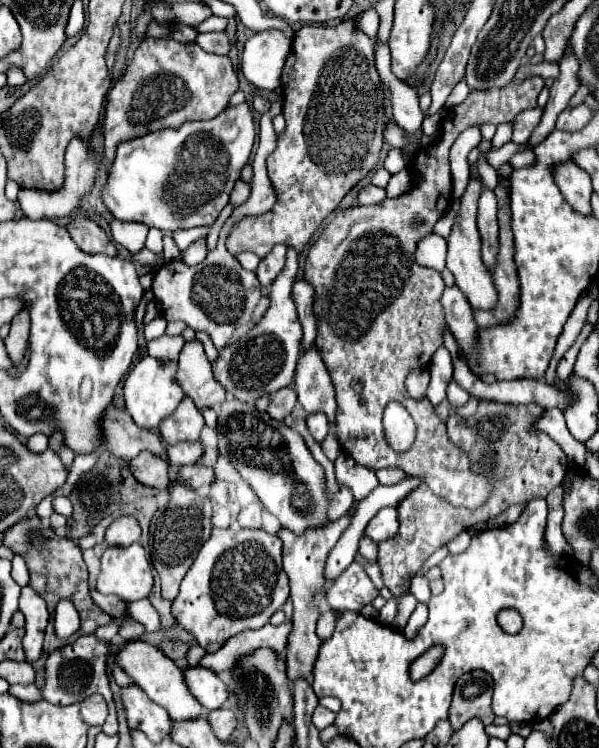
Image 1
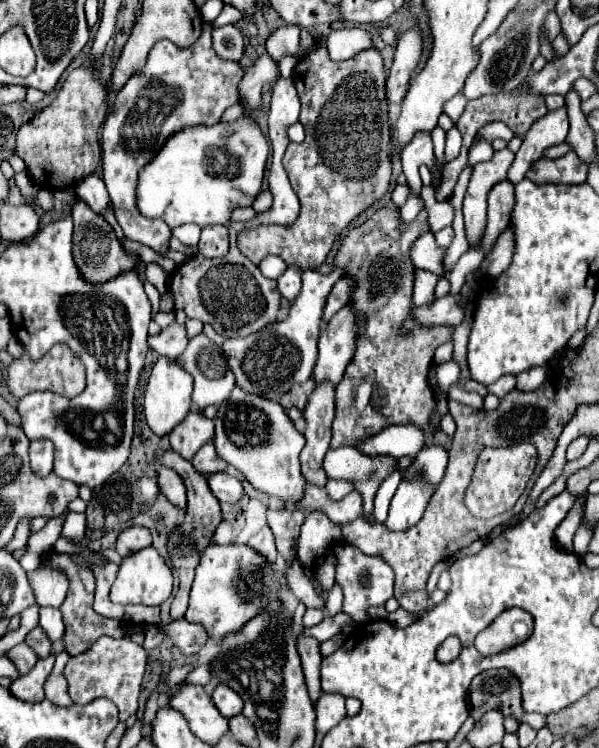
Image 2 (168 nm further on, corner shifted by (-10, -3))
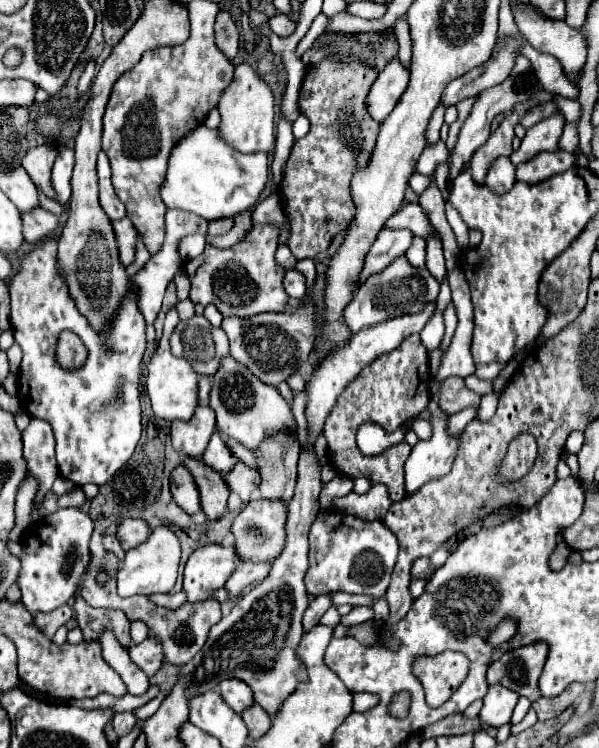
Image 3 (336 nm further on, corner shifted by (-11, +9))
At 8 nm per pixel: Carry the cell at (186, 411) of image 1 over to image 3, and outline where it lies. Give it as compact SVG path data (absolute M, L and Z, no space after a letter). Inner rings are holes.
M198 406L188 422L184 420L172 422L170 426L172 446L174 450L190 458L200 458L210 442L214 428L216 428L214 410L210 406Z

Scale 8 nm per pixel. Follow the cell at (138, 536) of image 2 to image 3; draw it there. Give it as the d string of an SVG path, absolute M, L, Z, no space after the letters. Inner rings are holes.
M126 518L126 520L120 522L116 538L120 540L120 544L122 544L124 550L132 550L132 548L140 546L142 542L146 542L148 532L150 532L150 528L148 528L148 524L144 520Z

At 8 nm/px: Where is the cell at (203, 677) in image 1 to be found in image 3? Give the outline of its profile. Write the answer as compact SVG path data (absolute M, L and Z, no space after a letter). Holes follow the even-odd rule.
M228 678L228 680L222 680L222 684L218 686L224 702L234 710L234 712L244 712L246 708L250 708L254 704L254 696L250 692L250 688L236 680L236 678Z

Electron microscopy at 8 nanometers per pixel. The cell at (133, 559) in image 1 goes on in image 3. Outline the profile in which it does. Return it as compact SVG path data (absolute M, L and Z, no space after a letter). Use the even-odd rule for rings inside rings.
M158 526L150 532L150 536L144 544L126 552L126 558L116 576L118 594L120 596L136 596L136 594L150 596L150 594L158 594L158 592L166 594L176 584L178 564L180 564L180 540L176 538L176 534L170 528Z

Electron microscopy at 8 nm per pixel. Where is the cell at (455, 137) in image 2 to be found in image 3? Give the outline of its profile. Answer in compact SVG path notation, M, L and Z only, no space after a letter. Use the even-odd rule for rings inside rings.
M428 144L426 150L422 152L418 164L416 164L416 172L432 176L436 166L444 164L448 160L448 148L446 144Z

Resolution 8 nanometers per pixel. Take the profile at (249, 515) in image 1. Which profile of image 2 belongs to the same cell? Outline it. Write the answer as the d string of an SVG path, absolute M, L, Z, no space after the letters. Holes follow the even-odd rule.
M263 526L257 534L253 534L247 544L249 544L251 548L255 548L257 552L263 552L263 556L267 556L267 562L275 562L275 558L277 558L277 548L275 548L273 532L271 532L269 526Z

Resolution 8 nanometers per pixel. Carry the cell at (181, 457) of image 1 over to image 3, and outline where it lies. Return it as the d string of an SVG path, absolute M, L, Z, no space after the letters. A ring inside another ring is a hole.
M216 432L212 434L212 440L210 440L210 444L208 444L202 460L210 468L214 468L216 472L220 472L220 474L228 474L236 466L236 462L238 462L238 458L228 450L226 442Z

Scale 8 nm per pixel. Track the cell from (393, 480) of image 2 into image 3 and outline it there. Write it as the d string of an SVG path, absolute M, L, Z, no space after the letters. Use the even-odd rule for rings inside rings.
M374 484L366 494L350 492L346 496L334 498L332 504L336 510L360 520L382 520L392 502L388 498L388 490L384 490L384 484Z

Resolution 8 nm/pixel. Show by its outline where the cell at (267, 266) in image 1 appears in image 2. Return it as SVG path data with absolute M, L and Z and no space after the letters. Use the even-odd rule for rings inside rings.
M287 266L287 270L277 278L277 288L279 288L281 296L287 298L289 302L299 294L301 272L303 270L299 270L299 266Z

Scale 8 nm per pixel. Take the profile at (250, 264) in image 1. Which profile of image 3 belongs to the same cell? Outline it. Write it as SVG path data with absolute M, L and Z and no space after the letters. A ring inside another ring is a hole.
M280 246L280 248L276 250L276 262L278 262L280 266L284 266L286 270L290 270L290 268L294 268L296 258L292 256L292 252L290 252L288 246Z

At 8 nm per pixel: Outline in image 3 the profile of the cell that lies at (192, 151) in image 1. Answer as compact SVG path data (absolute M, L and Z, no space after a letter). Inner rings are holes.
M206 126L196 128L196 132L190 132L176 144L172 150L172 160L168 164L168 176L164 180L162 188L162 200L168 208L182 208L188 212L194 212L206 220L218 220L218 218L234 218L250 208L256 206L262 190L268 182L268 156L264 154L240 154L234 148L228 148L218 136L216 130L210 130Z

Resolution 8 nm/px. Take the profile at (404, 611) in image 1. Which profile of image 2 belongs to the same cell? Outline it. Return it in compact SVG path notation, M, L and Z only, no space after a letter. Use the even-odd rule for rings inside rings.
M397 608L395 612L389 614L389 622L395 624L395 626L399 626L399 628L411 626L415 620L417 620L417 616L411 614L411 612L407 612L407 610L403 610L403 608Z

